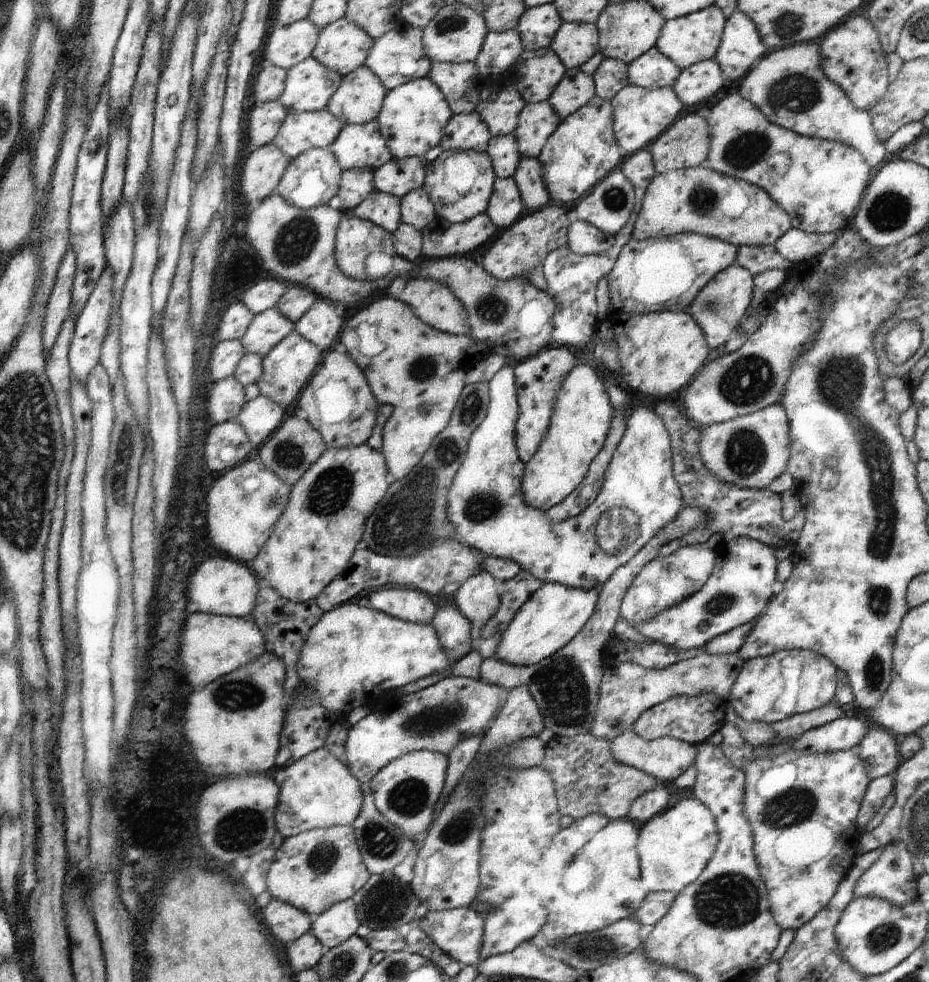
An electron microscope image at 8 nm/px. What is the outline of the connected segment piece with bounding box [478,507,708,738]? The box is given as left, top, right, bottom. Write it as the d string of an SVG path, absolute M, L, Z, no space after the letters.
M684 507L673 521L670 521L668 525L663 526L626 564L617 568L616 572L601 586L599 589L599 602L595 606L592 616L590 616L588 622L586 622L586 624L580 629L580 632L570 640L565 647L562 647L551 657L545 658L542 662L529 667L512 666L508 663L499 661L494 657L484 659L480 665L480 675L478 680L490 683L491 685L498 685L503 688L506 693L511 687L518 685L519 683L524 685L538 705L544 726L548 728L548 730L552 730L556 737L572 738L590 732L592 723L595 719L594 716L597 713L600 683L605 673L605 669L602 666L602 648L605 642L614 633L614 625L620 616L619 610L626 591L632 586L634 578L638 576L642 567L647 562L653 561L654 558L659 556L661 546L664 546L664 544L671 540L687 535L694 529L705 529L707 520L708 519L705 518L703 511L700 509Z

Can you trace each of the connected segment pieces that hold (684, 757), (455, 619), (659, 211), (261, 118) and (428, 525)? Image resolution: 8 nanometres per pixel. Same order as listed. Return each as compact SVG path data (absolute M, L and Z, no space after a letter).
M633 730L626 731L619 734L613 741L611 741L612 756L622 764L649 771L655 778L667 785L672 782L690 768L691 764L695 764L697 755L697 745L679 741L672 737L662 737L647 741L640 738Z
M440 608L435 612L431 625L452 661L464 658L473 650L470 621L457 608Z
M705 164L669 170L663 175L657 174L646 189L642 208L632 231L632 239L643 241L645 238L666 238L680 233L700 233L737 247L774 245L792 228L790 216L763 188L750 183L744 184L748 188L746 192L752 198L750 208L746 208L740 218L728 220L718 208L718 200L734 184L740 184L740 180L716 172Z
M278 101L256 104L248 114L248 140L259 147L269 145L288 114Z
M488 381L472 383L462 389L448 426L433 438L427 451L422 455L421 462L414 465L406 478L389 485L376 510L368 516L362 536L366 548L389 557L407 557L429 549L434 541L442 539L454 539L461 545L466 545L458 538L454 527L447 519L447 494L454 475L464 462L470 435L480 426L488 407Z

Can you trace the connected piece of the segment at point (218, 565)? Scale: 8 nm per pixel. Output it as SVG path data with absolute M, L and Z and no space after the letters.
M223 556L212 557L193 568L184 597L196 604L200 613L250 618L254 605L258 603L259 584L255 574L244 563Z

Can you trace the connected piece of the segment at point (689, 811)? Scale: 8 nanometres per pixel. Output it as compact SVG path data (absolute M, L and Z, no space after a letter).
M696 798L684 799L645 822L639 830L636 852L639 858L640 882L646 892L679 893L693 883L717 849L718 833L710 809Z

